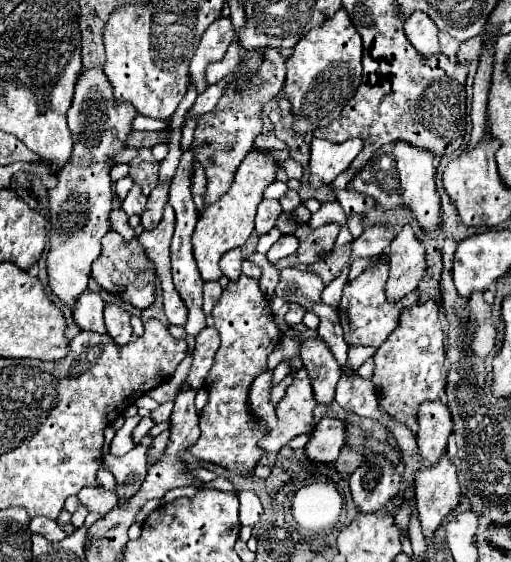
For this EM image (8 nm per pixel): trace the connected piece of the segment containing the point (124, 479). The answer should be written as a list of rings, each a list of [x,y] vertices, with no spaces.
[[[139,444],[125,456],[105,454],[103,468],[115,476],[113,492],[119,496],[119,502],[127,502],[127,498],[133,498],[139,492],[147,475],[145,452],[147,452],[147,448],[143,444]]]

